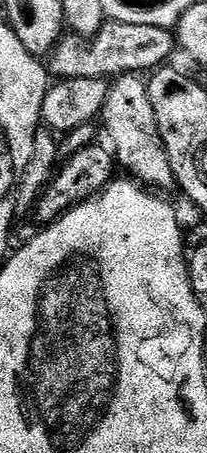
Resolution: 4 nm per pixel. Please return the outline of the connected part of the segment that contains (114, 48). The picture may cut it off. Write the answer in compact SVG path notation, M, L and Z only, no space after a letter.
M114 19L108 20L90 39L80 39L75 35L60 37L55 48L49 54L49 73L52 78L60 81L69 79L114 79L122 77L124 73L147 75L152 71L166 66L167 61L177 52L177 38L172 30L165 27L153 27L149 23L125 23Z

